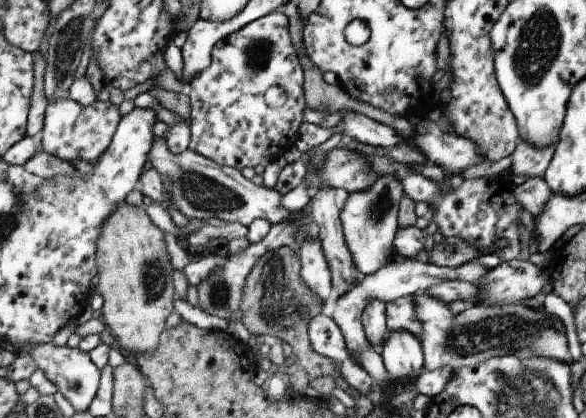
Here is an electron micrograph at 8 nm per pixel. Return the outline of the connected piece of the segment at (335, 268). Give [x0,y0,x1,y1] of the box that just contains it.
[310,188,362,299]

